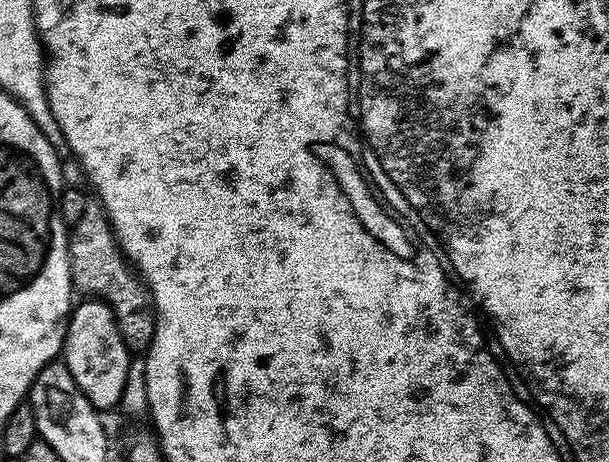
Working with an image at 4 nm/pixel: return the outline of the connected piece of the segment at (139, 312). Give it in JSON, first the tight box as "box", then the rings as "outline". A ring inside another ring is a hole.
{"box":[69,202,157,352],"outline":[[[86,202],[79,221],[75,221],[71,225],[69,231],[69,268],[71,269],[74,288],[80,294],[82,291],[82,296],[100,299],[101,302],[109,304],[117,322],[119,333],[129,352],[148,352],[151,341],[155,337],[155,321],[157,320],[157,313],[153,309],[153,298],[149,296],[149,289],[145,285],[145,280],[134,270],[125,254],[121,252],[121,245],[117,241],[113,227],[109,224],[107,213],[99,202]]]}

